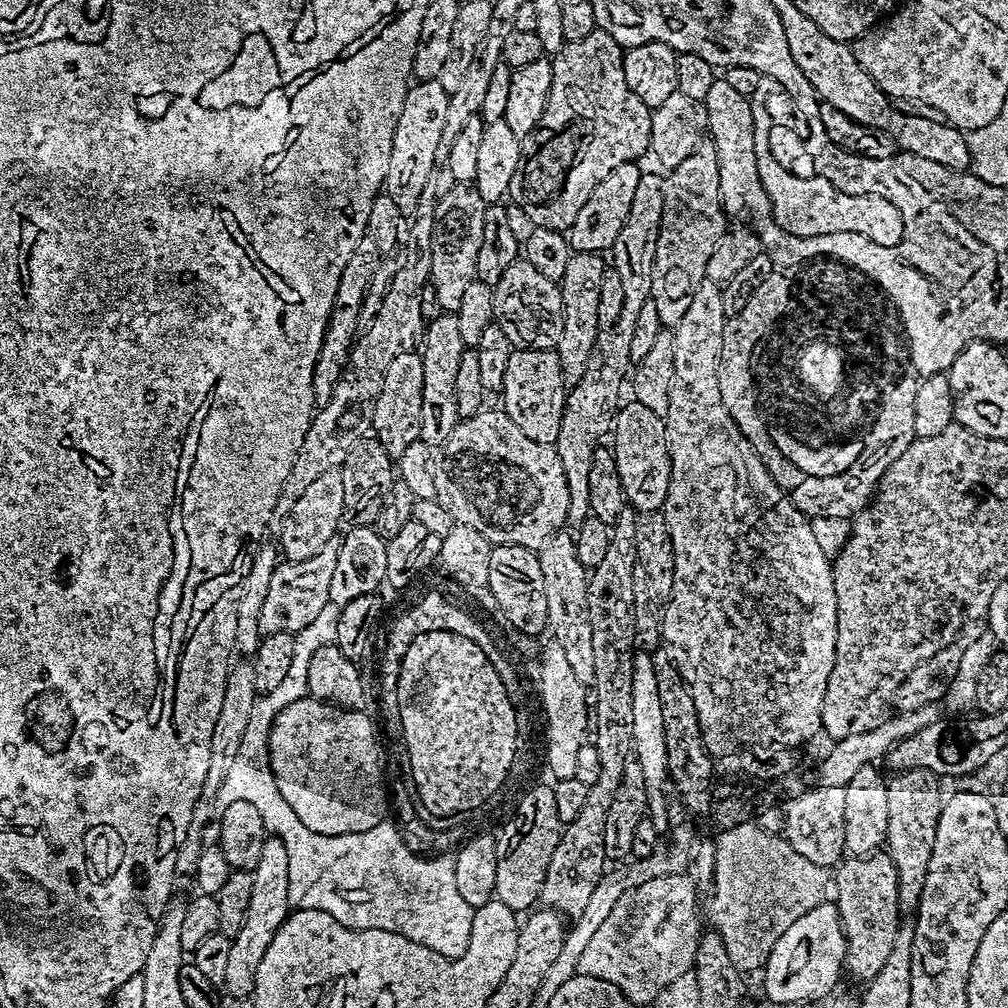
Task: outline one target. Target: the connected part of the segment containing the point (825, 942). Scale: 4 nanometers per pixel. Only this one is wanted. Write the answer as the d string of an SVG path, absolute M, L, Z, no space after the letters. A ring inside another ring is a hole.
M825 902L814 906L782 934L770 950L762 967L764 992L776 1004L804 1004L807 1000L831 997L840 980L840 972L842 976L845 971L847 953L848 943L835 903Z

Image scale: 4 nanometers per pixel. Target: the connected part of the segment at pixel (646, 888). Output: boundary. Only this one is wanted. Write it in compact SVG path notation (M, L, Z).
M680 875L680 884L655 884L653 880L642 882L642 886L618 898L606 922L595 931L594 938L587 944L578 961L579 975L602 978L618 986L618 990L622 990L622 994L626 994L626 998L630 998L630 1002L637 1006L651 1005L669 982L693 971L702 935L700 922L702 924L702 908L700 904L696 905L696 888L687 875Z

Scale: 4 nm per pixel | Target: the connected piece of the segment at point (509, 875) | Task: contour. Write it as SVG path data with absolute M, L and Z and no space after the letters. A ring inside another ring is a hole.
M540 784L530 789L521 798L516 813L496 836L498 875L495 899L500 900L502 906L510 906L510 910L517 914L537 907L542 882L546 882L546 870L550 870L550 858L554 858L554 850L558 850L561 831L554 788Z

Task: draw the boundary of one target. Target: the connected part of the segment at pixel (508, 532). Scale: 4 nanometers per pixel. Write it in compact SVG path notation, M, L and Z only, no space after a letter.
M485 410L474 418L461 420L454 426L450 438L435 457L434 490L436 499L445 510L450 510L456 524L474 526L493 546L509 544L538 550L555 532L568 524L570 490L566 490L566 470L558 458L555 444L534 442L526 438L502 410Z

